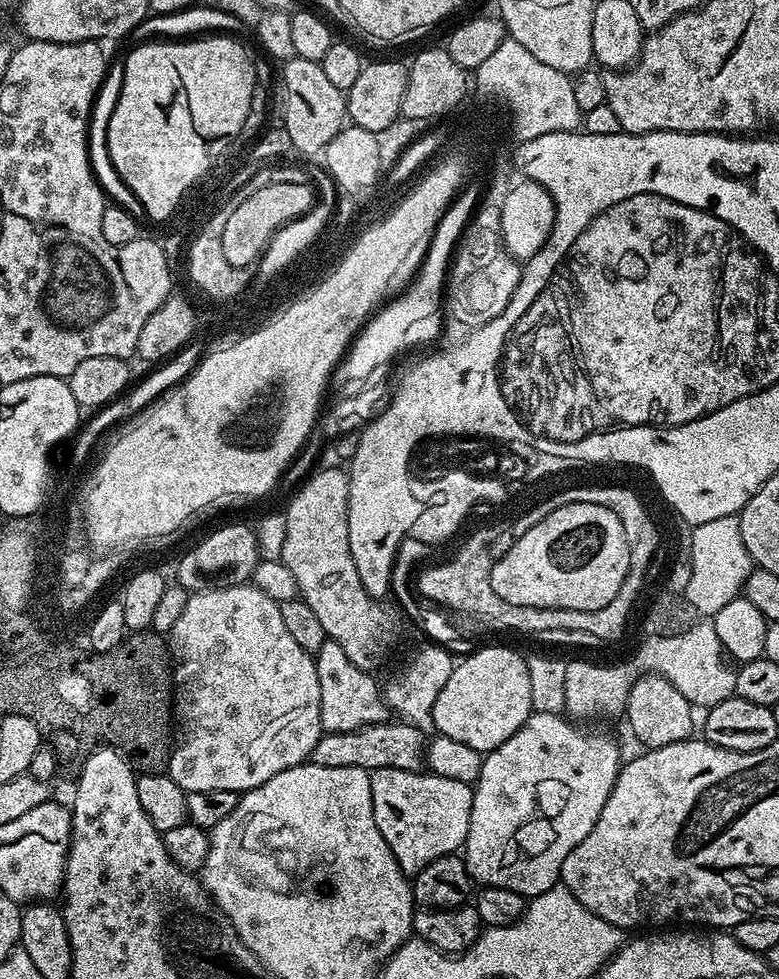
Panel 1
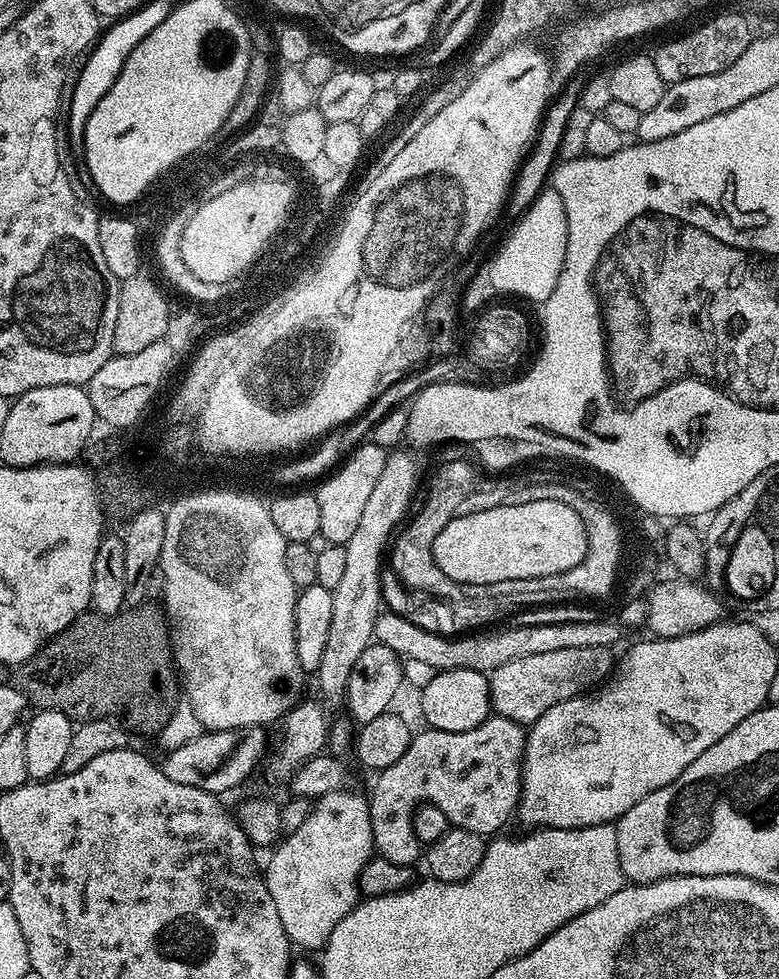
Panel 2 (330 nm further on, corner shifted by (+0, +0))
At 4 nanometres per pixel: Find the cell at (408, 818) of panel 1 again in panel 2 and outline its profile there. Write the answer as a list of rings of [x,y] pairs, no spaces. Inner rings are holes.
[[[497,714],[489,715],[487,720],[481,722],[478,726],[474,726],[474,730],[462,730],[461,732],[447,732],[446,730],[438,730],[437,728],[425,727],[424,732],[418,731],[411,737],[408,749],[398,758],[392,766],[382,769],[378,772],[376,781],[372,784],[372,792],[368,796],[368,809],[370,810],[370,826],[372,827],[372,847],[382,858],[386,858],[395,864],[415,865],[415,860],[422,856],[422,845],[417,840],[414,830],[412,829],[412,813],[416,811],[421,804],[433,804],[438,806],[438,810],[442,810],[442,814],[446,814],[449,825],[453,828],[465,828],[466,830],[474,830],[474,834],[485,838],[492,838],[497,835],[496,832],[508,819],[515,817],[518,812],[520,803],[520,769],[524,759],[524,742],[526,739],[525,729],[518,722],[512,721],[510,718],[502,717]]]

